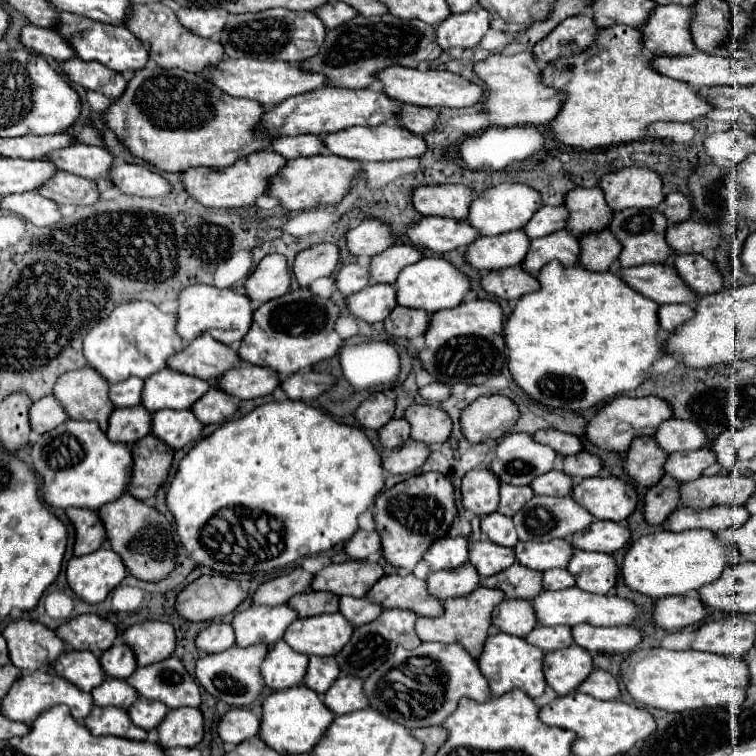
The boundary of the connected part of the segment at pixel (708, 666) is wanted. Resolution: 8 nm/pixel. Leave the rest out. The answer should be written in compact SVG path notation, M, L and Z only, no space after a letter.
M662 647L634 651L622 663L622 681L630 695L648 707L664 711L690 711L702 707L742 705L750 685L750 671L742 657L728 657L702 651L670 651Z

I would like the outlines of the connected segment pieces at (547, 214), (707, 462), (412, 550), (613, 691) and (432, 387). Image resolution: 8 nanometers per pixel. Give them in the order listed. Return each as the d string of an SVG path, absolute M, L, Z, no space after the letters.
M544 205L538 209L538 213L532 217L532 221L524 227L524 231L530 239L536 239L536 237L544 237L544 235L564 229L566 221L568 221L568 211L564 205L560 205L560 207Z
M704 447L700 451L672 453L666 461L666 473L682 483L694 481L696 477L702 477L704 469L708 469L714 463L716 463L716 453L712 453L710 447Z
M420 473L382 491L374 503L376 529L382 537L382 553L398 569L412 571L424 557L432 541L448 535L452 521L458 517L452 483L442 473Z
M596 669L580 687L578 691L588 693L596 699L618 699L620 697L620 685L616 681L616 677L608 671Z
M430 383L420 389L420 395L426 401L446 401L450 397L450 387L446 387L444 383Z

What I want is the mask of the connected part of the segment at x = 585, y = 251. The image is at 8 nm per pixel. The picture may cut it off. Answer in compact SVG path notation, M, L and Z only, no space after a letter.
M610 229L584 235L580 239L580 247L582 247L580 265L586 269L596 269L596 271L610 269L610 265L616 263L620 255L620 241L612 237Z

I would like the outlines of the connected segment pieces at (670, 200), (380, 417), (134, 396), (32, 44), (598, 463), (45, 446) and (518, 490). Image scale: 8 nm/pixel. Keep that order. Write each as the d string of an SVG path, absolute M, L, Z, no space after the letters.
M676 191L676 193L670 193L662 205L662 211L666 215L666 219L670 223L680 223L680 221L686 221L690 219L692 215L692 203L690 203L690 197Z
M372 393L360 407L356 409L356 419L366 429L380 429L394 417L396 403L384 393Z
M130 377L128 381L110 387L110 399L116 407L134 407L142 403L142 389L144 381L140 381L140 377Z
M26 25L20 31L20 43L42 57L52 57L56 61L66 61L74 57L74 51L68 47L68 43L62 37L56 37L56 31L52 29Z
M580 451L572 457L564 457L564 469L562 471L572 475L574 479L594 477L602 471L602 459L588 453L588 451Z
M66 421L56 429L34 437L32 467L44 481L44 499L52 507L100 509L116 501L132 475L132 451L126 443L110 443L94 421Z
M502 485L502 487L500 487L500 507L498 507L498 513L502 513L502 515L514 515L514 513L518 513L532 497L534 497L532 487Z

